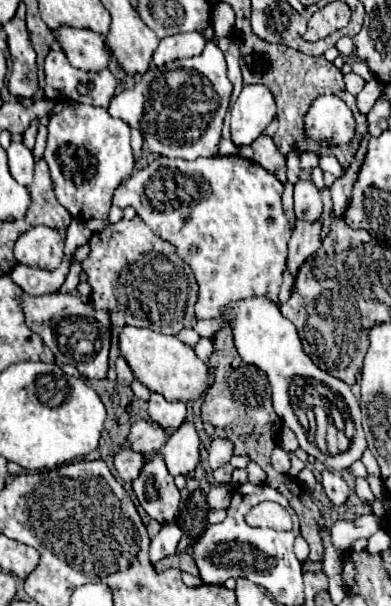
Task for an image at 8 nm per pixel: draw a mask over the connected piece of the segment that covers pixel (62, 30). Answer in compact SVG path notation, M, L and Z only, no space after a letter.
M57 27L53 29L53 35L73 67L83 71L101 71L107 67L109 53L99 33L75 27Z

